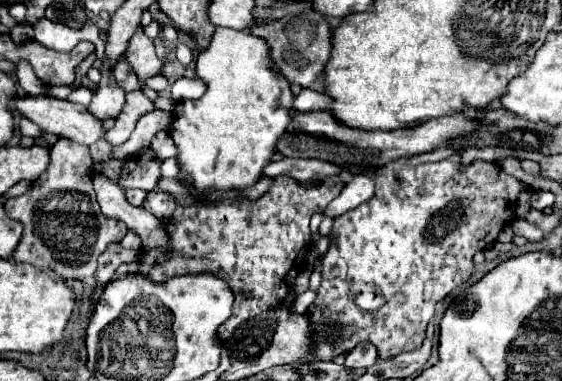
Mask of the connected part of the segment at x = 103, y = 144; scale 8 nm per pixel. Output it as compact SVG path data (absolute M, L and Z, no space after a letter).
M103 138L90 145L89 148L93 160L97 162L103 162L108 159L112 159L112 145Z

